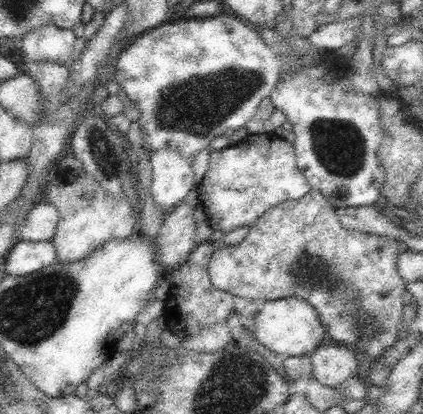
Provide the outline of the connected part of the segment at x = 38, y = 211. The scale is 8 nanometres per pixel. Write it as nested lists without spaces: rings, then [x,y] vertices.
[[[45,199],[35,200],[34,206],[21,222],[20,239],[29,242],[51,241],[60,221],[59,211]]]

